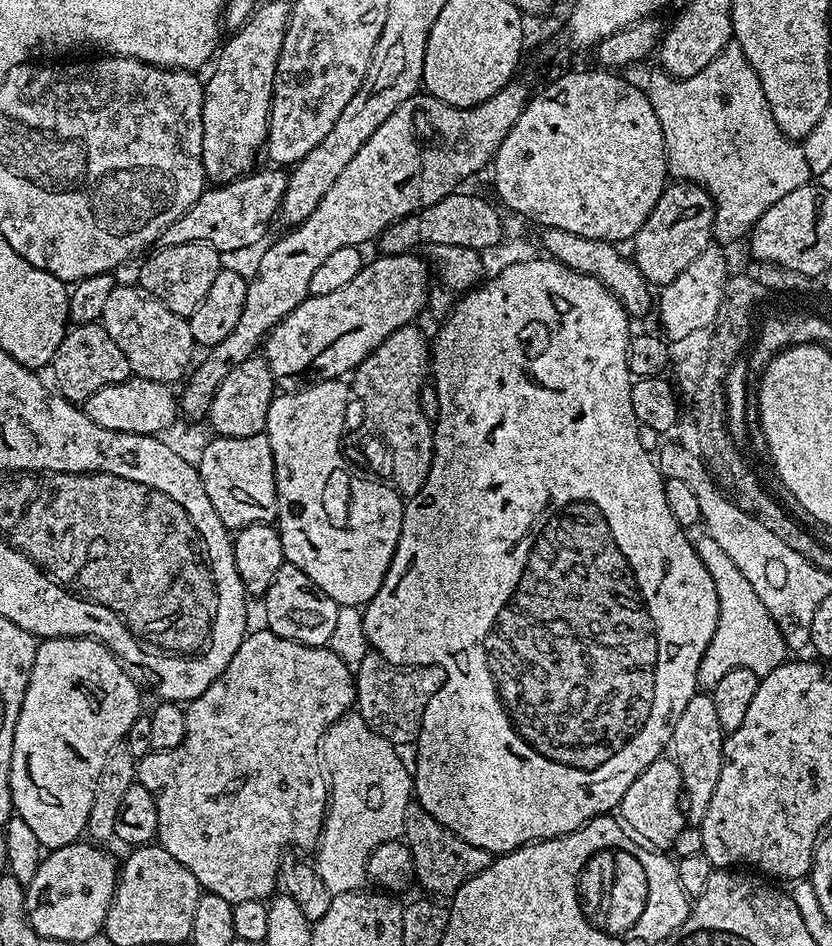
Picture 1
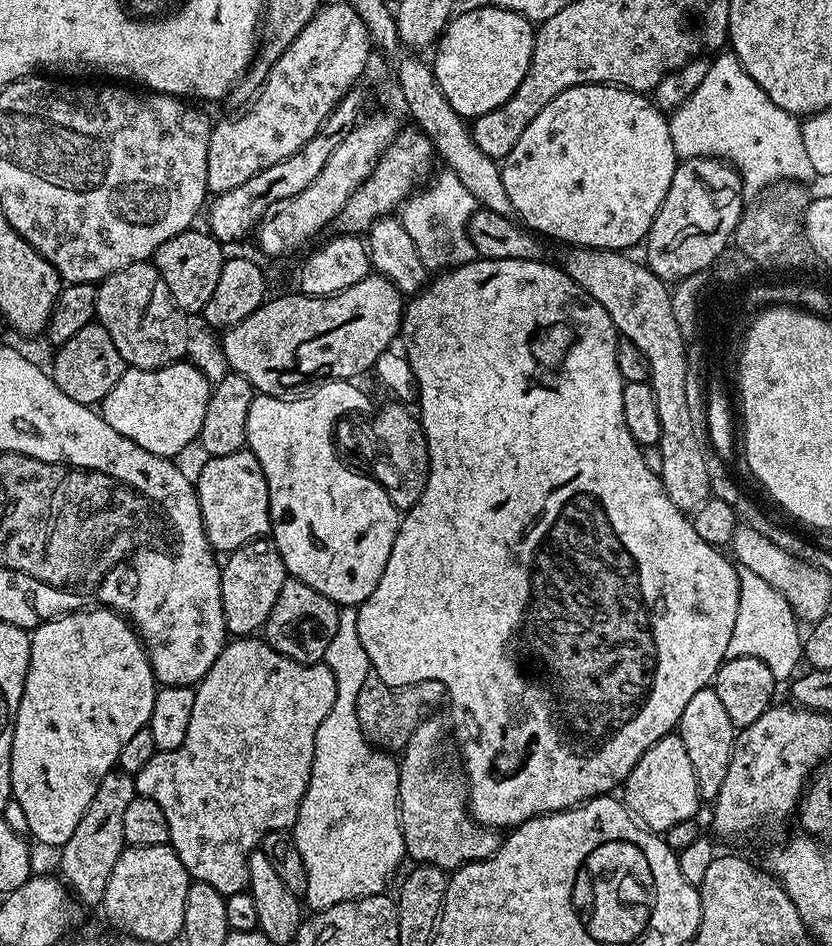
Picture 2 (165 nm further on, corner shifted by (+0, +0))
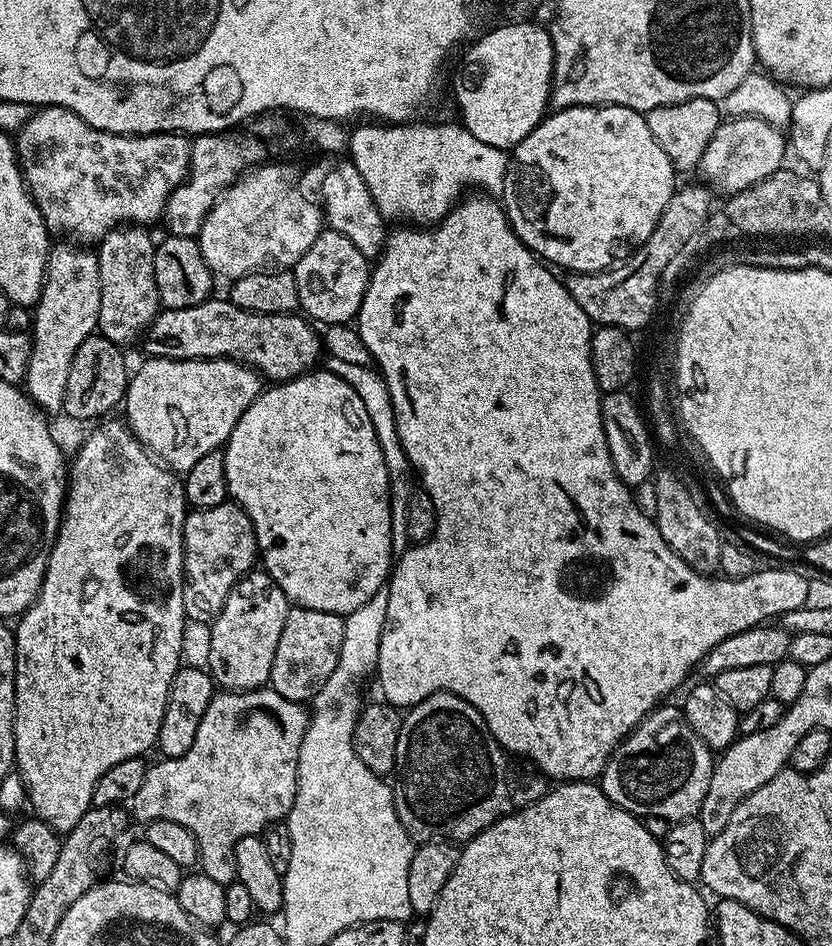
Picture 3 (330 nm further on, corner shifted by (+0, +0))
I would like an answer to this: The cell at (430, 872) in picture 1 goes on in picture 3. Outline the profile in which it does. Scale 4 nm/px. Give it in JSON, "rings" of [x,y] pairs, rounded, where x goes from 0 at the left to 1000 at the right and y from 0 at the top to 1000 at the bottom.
{"rings":[[[516,730],[511,740],[505,740],[489,754],[484,754],[476,790],[476,810],[471,842],[476,845],[476,859],[492,884],[513,890],[520,886],[540,890],[561,890],[579,877],[584,877],[617,855],[629,854],[632,847],[650,846],[656,836],[655,821],[638,814],[629,820],[611,817],[612,796],[589,776],[579,755],[544,732]]]}

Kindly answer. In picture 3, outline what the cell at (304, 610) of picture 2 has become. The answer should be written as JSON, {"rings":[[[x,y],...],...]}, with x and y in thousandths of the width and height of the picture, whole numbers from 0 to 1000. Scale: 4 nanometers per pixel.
{"rings":[[[347,642],[344,662],[339,662],[339,674],[334,674],[329,704],[325,708],[325,725],[331,732],[339,734],[339,738],[374,741],[387,729],[387,725],[392,725],[397,712],[401,712],[412,673],[412,651],[397,649],[392,645]]]}

